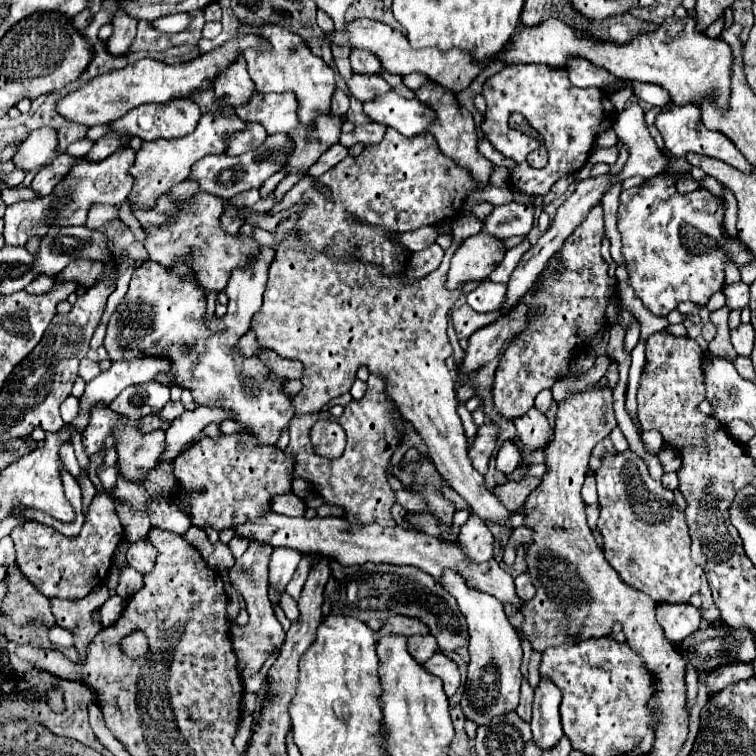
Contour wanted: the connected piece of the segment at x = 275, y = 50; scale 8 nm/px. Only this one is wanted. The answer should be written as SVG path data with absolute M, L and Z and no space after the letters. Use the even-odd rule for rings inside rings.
M240 24L238 34L256 34L258 38L264 38L270 46L270 54L262 54L258 50L244 50L242 56L246 58L248 72L252 82L262 94L270 92L294 92L298 102L300 102L300 122L306 126L312 126L314 118L320 114L330 112L330 98L334 92L334 72L332 68L322 62L322 58L314 56L308 48L308 44L294 32L284 30L282 26L250 26L250 24Z

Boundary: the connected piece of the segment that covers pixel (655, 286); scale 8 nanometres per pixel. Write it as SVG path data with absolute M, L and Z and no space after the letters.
M660 174L660 178L648 178L640 186L630 190L622 190L620 208L618 208L618 232L622 236L622 256L628 266L630 282L636 290L636 296L644 302L644 306L656 314L666 316L680 302L694 302L696 306L706 306L710 296L724 286L724 264L732 258L736 266L748 264L754 260L752 254L746 252L744 244L724 236L724 204L712 196L708 190L698 188L690 194L680 194L676 190L676 180Z

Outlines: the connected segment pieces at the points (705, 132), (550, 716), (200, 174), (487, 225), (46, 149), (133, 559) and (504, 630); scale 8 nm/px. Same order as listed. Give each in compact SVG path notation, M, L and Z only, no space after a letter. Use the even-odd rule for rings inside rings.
M686 104L686 106L672 106L670 110L666 112L660 112L654 120L658 132L662 134L664 138L664 146L676 154L676 156L686 156L686 152L696 152L696 154L702 154L702 156L710 156L710 158L718 158L722 162L728 162L730 166L734 166L736 170L742 170L742 172L750 172L752 164L746 162L746 158L740 154L740 150L722 134L722 132L714 132L714 130L708 130L702 120L700 120L700 108L696 104Z
M540 680L538 690L534 692L534 714L532 714L532 736L534 744L540 746L540 750L554 748L560 738L564 736L562 724L560 724L560 690L550 680Z
M270 134L256 150L246 152L242 156L220 154L220 156L202 158L192 168L192 178L196 178L200 182L200 190L218 194L220 198L228 200L228 198L236 196L238 192L244 192L250 188L260 188L272 174L276 174L282 168L282 162L286 162L286 158L290 156L290 146L294 146L294 142L290 142L290 138L286 138L286 134Z
M510 202L506 206L496 206L494 212L484 220L484 232L496 238L526 236L534 224L534 204Z
M44 126L34 130L18 148L12 162L22 170L34 170L44 166L50 156L56 152L58 146L58 134L54 128Z
M142 538L130 544L126 552L126 566L140 572L148 572L154 568L154 562L156 562L156 550L148 538Z
M446 570L440 584L458 600L458 608L468 622L470 662L468 662L466 690L462 694L460 706L466 720L472 720L478 726L482 726L490 722L490 718L498 714L508 714L510 710L516 710L518 706L520 684L522 684L520 638L504 614L502 602L498 602L494 596L468 588L464 584L464 578L454 570Z

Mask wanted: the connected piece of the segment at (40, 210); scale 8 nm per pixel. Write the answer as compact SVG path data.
M118 150L110 158L102 162L78 162L66 178L54 188L50 196L32 200L32 202L16 202L6 208L4 214L4 240L10 246L26 246L26 242L32 236L44 236L52 226L74 226L84 224L88 208L96 202L100 204L122 204L126 202L130 190L132 190L132 176L128 176L128 170L134 162L134 150Z

